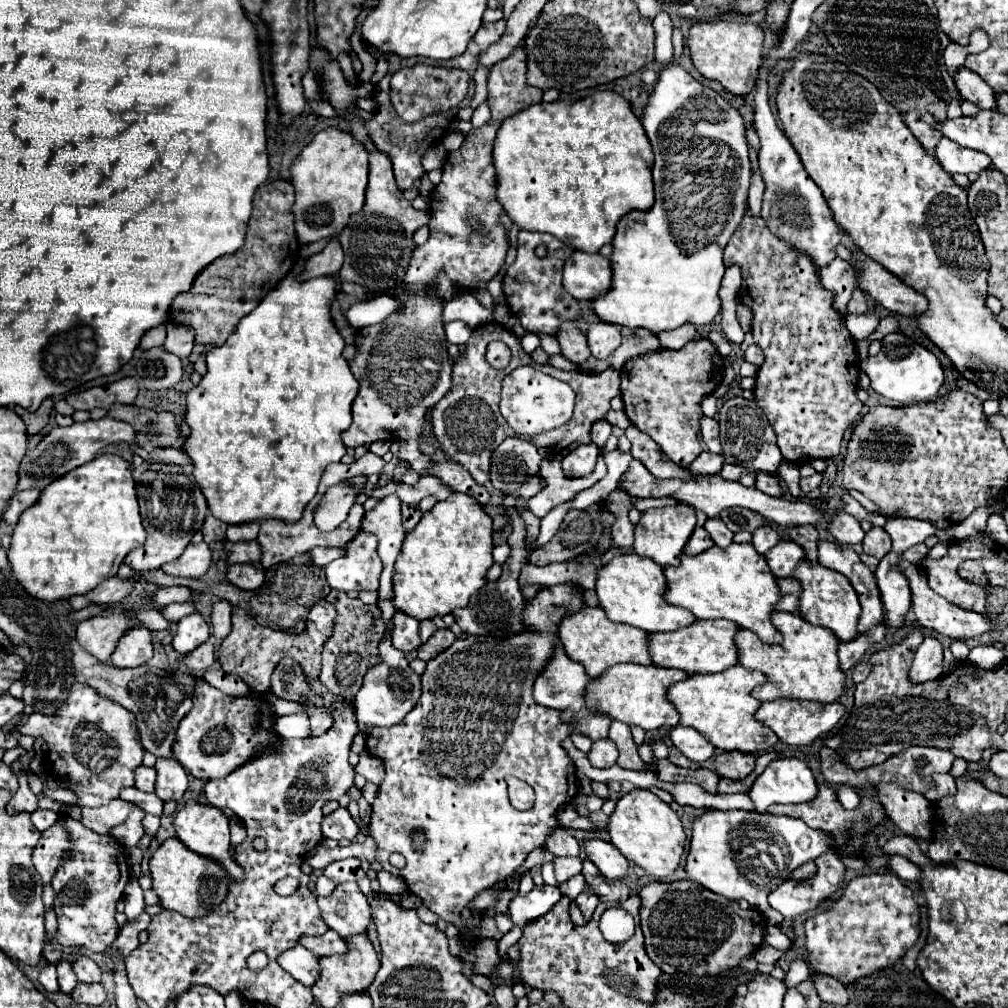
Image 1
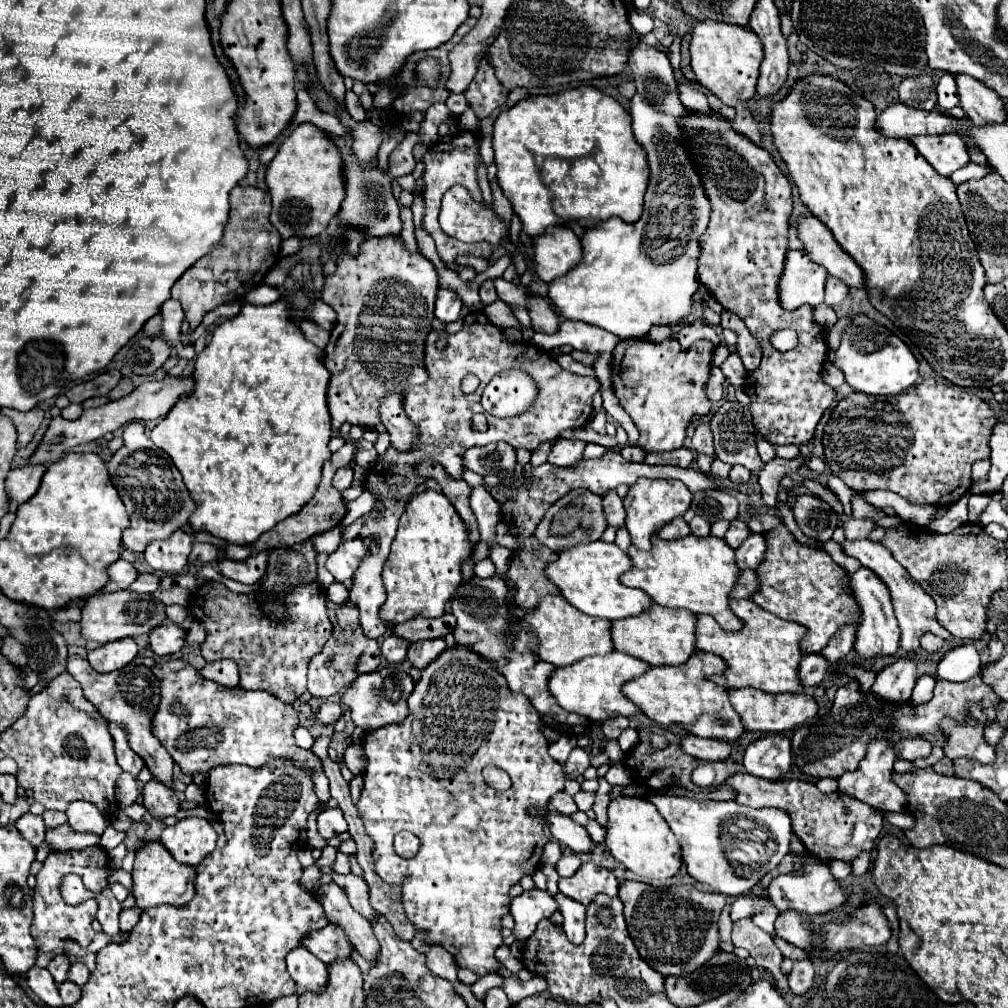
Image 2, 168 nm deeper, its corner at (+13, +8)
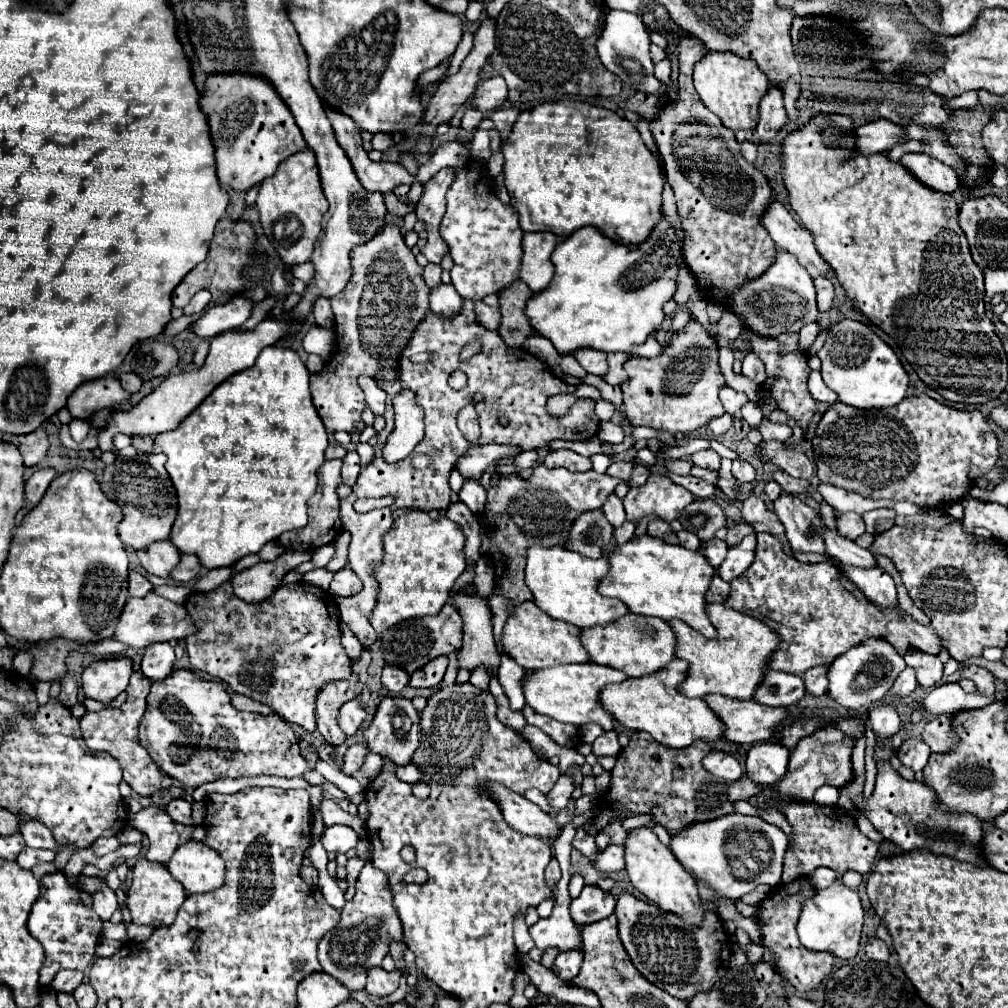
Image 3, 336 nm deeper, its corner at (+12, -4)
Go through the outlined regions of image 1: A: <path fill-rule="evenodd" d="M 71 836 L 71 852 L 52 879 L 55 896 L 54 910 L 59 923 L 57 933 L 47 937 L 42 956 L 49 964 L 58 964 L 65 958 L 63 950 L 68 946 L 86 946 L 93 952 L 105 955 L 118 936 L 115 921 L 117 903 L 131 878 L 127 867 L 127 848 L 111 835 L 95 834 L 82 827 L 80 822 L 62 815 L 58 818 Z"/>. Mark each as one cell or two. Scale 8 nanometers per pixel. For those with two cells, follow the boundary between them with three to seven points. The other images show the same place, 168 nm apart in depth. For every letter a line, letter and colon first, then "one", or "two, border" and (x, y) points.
A: one

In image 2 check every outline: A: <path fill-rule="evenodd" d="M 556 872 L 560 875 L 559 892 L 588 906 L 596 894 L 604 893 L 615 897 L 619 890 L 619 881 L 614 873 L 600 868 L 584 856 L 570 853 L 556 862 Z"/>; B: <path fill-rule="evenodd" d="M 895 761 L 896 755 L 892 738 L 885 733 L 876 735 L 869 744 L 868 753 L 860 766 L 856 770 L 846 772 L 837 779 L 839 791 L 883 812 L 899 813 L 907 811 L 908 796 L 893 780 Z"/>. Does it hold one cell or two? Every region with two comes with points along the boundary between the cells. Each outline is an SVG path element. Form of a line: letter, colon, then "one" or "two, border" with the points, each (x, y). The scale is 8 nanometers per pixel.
A: two, border (584, 859), (572, 875), (560, 877)
B: one

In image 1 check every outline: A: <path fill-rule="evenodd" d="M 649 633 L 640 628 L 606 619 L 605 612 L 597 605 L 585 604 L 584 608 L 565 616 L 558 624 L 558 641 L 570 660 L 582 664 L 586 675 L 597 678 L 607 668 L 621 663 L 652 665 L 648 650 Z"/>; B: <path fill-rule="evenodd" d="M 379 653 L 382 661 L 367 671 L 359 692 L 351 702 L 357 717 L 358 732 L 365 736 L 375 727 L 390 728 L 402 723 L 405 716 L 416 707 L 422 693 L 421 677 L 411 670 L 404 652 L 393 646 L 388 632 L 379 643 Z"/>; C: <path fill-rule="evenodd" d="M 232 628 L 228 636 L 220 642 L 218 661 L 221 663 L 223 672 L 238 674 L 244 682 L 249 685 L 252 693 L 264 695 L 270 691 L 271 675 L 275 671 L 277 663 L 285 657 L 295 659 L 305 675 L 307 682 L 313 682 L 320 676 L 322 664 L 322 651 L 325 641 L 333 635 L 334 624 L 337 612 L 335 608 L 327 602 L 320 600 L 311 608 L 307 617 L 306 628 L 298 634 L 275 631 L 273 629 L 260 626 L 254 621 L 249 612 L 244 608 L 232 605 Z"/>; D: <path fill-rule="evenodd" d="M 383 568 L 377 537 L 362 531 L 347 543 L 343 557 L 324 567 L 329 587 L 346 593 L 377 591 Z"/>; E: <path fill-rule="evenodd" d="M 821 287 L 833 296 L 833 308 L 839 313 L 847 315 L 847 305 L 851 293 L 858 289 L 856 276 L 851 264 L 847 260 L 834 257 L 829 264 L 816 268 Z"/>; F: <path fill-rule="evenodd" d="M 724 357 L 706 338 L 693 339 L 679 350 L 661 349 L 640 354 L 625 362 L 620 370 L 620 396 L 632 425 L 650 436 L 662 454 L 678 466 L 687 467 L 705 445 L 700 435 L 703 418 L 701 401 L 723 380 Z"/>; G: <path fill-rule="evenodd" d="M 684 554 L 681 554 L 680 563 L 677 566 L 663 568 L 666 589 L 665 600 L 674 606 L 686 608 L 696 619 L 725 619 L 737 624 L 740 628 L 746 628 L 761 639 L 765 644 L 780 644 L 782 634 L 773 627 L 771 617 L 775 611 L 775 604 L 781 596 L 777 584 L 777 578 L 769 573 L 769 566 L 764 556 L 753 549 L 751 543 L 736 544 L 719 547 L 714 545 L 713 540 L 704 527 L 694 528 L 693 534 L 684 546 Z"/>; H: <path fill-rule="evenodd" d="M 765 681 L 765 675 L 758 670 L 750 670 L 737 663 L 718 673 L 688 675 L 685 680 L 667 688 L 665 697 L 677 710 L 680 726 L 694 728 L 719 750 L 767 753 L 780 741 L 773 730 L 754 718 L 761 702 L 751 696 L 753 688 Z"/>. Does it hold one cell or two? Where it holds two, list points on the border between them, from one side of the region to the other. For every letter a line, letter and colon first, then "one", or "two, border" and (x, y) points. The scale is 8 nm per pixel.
A: one
B: one
C: one
D: one
E: one
F: one
G: two, border (713, 545), (694, 555), (684, 554)
H: one

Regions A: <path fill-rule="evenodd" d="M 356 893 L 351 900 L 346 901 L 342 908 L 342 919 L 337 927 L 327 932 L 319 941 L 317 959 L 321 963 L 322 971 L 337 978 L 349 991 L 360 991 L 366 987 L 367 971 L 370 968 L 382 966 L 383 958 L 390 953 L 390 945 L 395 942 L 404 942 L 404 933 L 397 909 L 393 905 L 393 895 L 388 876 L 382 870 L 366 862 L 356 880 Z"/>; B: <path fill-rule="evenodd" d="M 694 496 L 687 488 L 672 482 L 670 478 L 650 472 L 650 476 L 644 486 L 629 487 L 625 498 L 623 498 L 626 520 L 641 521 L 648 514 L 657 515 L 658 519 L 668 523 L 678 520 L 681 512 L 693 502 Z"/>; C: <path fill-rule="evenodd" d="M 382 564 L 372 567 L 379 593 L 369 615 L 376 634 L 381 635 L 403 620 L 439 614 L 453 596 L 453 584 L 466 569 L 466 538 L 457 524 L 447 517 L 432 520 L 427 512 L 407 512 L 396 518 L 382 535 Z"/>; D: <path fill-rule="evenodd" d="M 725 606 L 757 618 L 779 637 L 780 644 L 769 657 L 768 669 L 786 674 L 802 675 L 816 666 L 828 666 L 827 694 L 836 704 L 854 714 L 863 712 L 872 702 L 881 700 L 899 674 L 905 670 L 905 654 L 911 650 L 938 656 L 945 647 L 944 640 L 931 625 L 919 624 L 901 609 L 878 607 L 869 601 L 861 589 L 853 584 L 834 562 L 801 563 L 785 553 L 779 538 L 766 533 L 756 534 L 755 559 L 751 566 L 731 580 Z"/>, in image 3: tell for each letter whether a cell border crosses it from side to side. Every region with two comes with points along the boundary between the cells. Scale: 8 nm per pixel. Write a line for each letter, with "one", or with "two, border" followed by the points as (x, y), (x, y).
A: one
B: one
C: one
D: two, border (903, 657), (886, 640), (870, 637), (839, 654), (827, 665)

